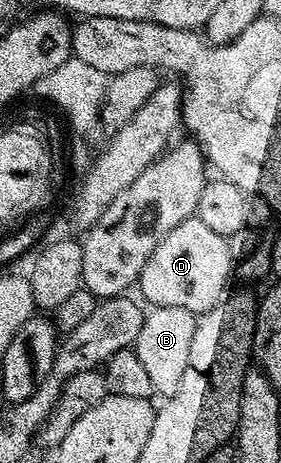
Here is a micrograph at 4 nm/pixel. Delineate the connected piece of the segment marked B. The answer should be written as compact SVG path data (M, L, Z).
M177 305L152 306L150 310L143 316L141 333L137 333L133 350L151 379L155 395L170 397L177 393L185 365L189 365L189 348L193 342L193 333L197 330L197 315L196 312L181 309Z

